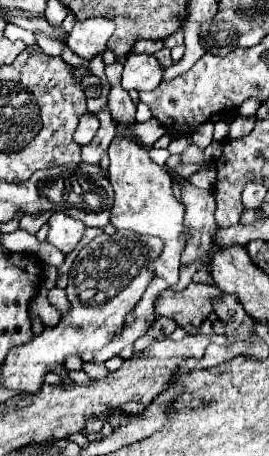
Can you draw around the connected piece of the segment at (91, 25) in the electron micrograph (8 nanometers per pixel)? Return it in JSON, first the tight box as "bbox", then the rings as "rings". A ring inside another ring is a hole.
{"bbox":[66,17,116,59],"rings":[[[92,17],[86,21],[76,21],[66,43],[76,55],[84,59],[94,59],[96,55],[104,53],[114,27],[116,23],[112,23],[112,19],[108,17]]]}

